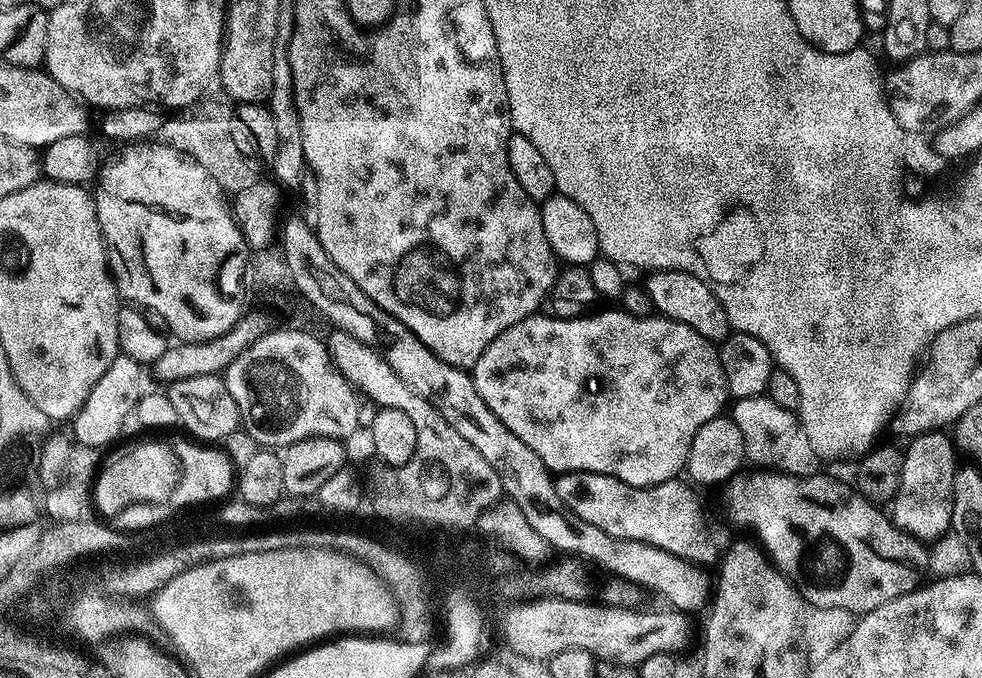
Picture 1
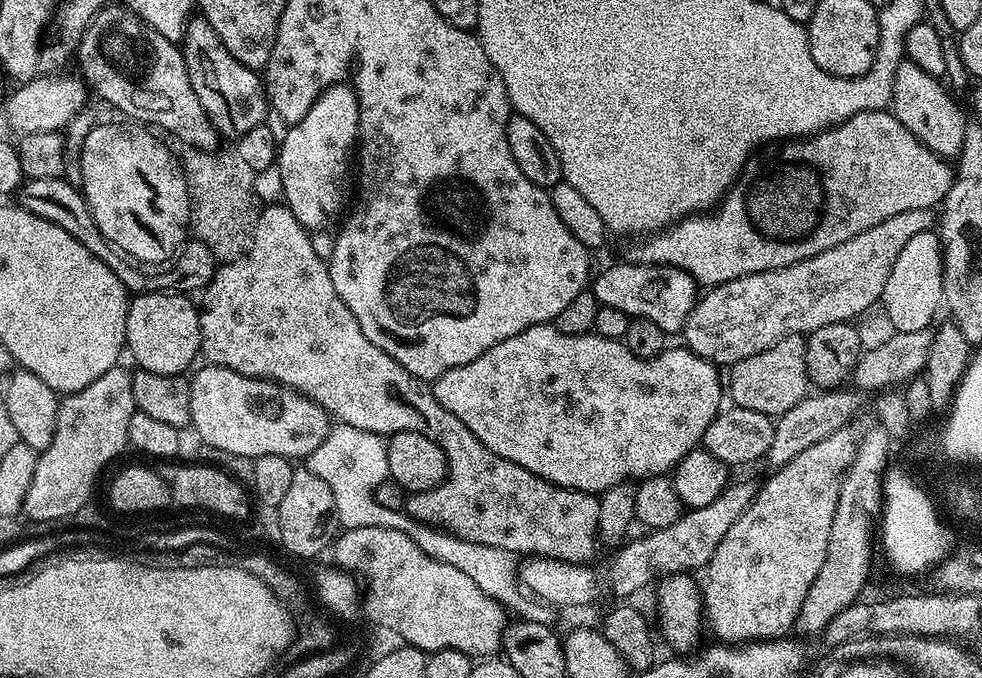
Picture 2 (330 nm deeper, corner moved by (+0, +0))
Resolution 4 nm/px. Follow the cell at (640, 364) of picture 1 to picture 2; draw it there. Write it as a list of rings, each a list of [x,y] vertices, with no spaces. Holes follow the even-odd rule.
[[[551,323],[535,324],[514,334],[514,338],[506,338],[502,342],[498,342],[498,346],[490,346],[490,350],[486,350],[478,358],[474,358],[474,362],[466,362],[462,366],[454,366],[450,370],[446,370],[437,380],[431,381],[430,387],[434,398],[438,398],[438,402],[442,406],[446,406],[446,410],[450,410],[450,414],[454,414],[454,418],[460,418],[470,430],[470,434],[474,434],[474,438],[478,438],[478,442],[482,442],[482,446],[494,450],[494,454],[530,470],[530,474],[538,474],[543,480],[550,481],[551,484],[557,484],[563,488],[573,488],[579,492],[599,494],[610,486],[618,486],[625,482],[641,482],[650,476],[663,476],[671,473],[676,463],[682,458],[686,458],[686,454],[701,447],[706,434],[706,426],[710,426],[710,422],[714,422],[717,412],[721,411],[721,369],[712,361],[694,354],[686,346],[679,347],[665,347],[664,351],[659,352],[654,358],[643,360],[630,354],[630,350],[621,341],[602,338],[592,332],[581,336],[571,336],[562,334]]]

